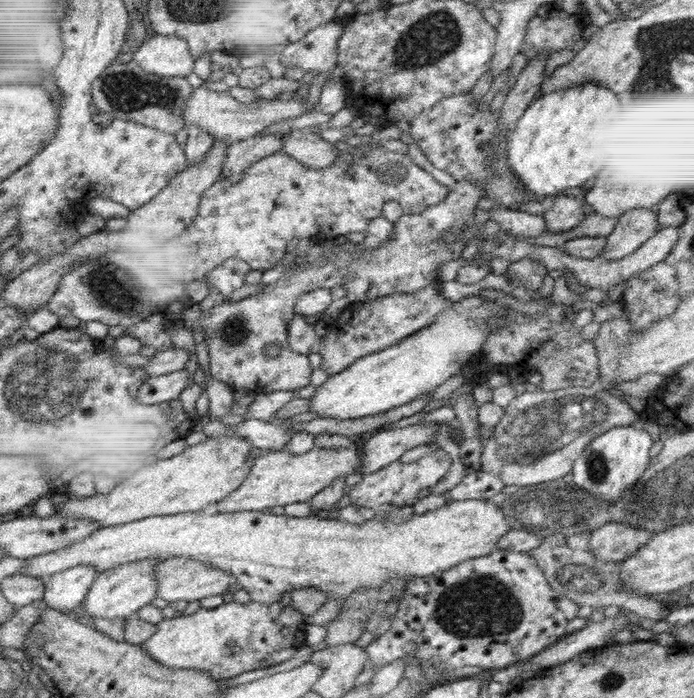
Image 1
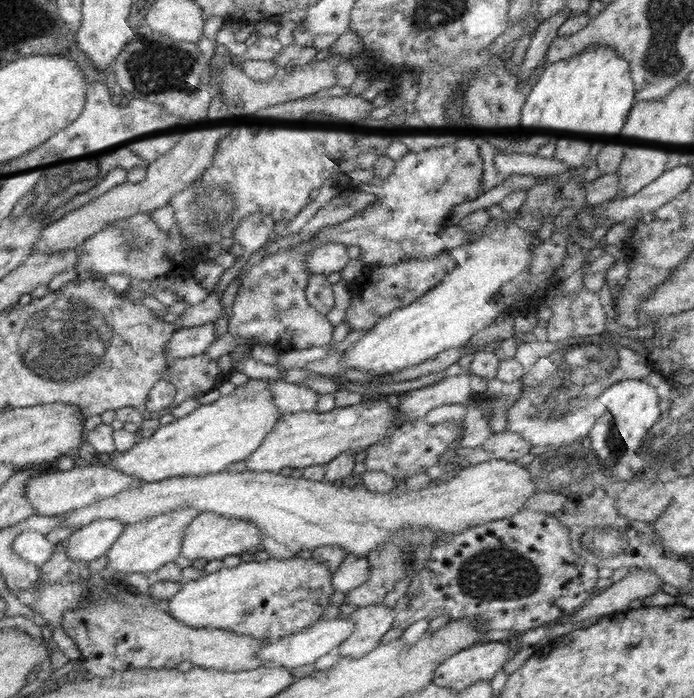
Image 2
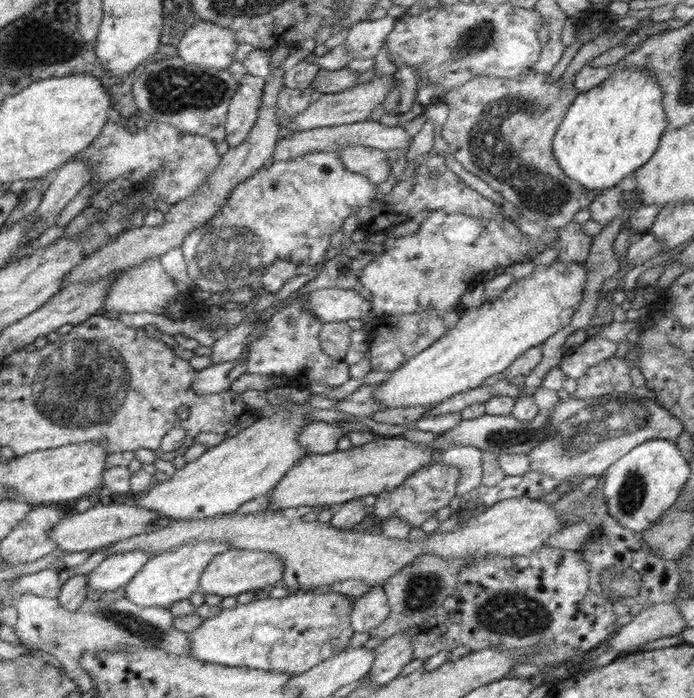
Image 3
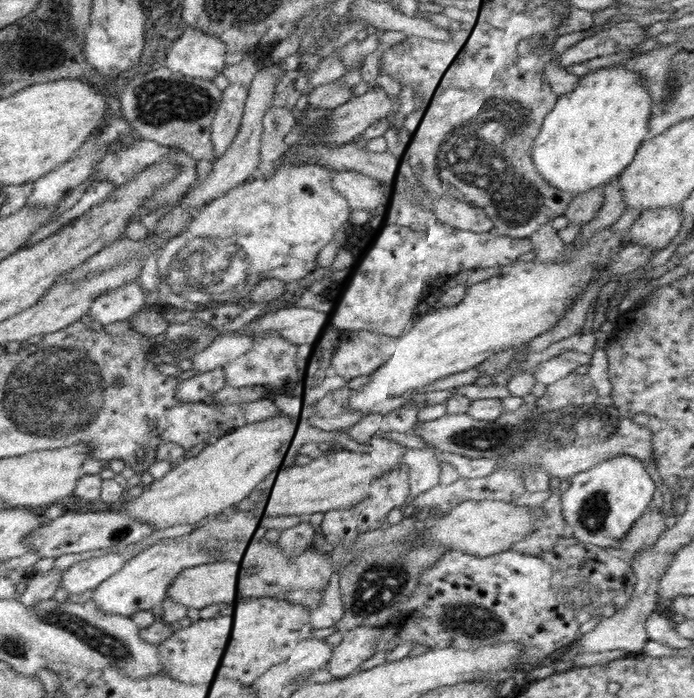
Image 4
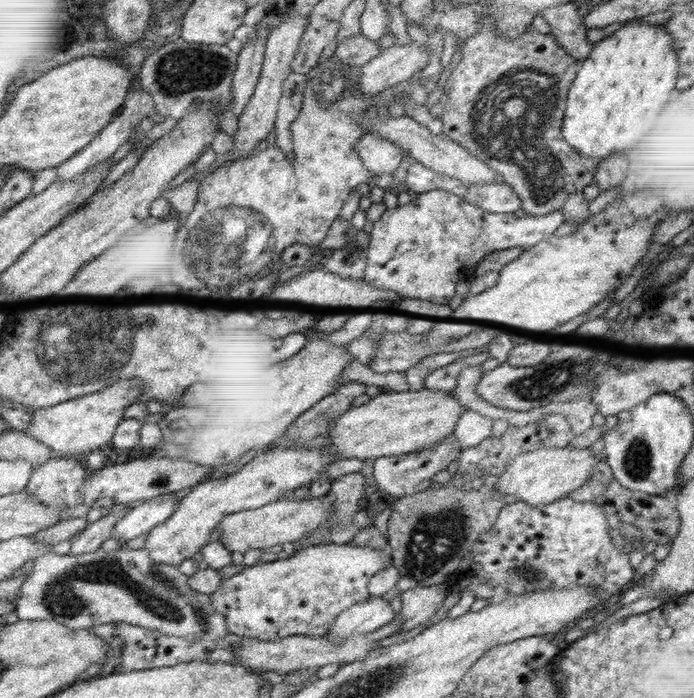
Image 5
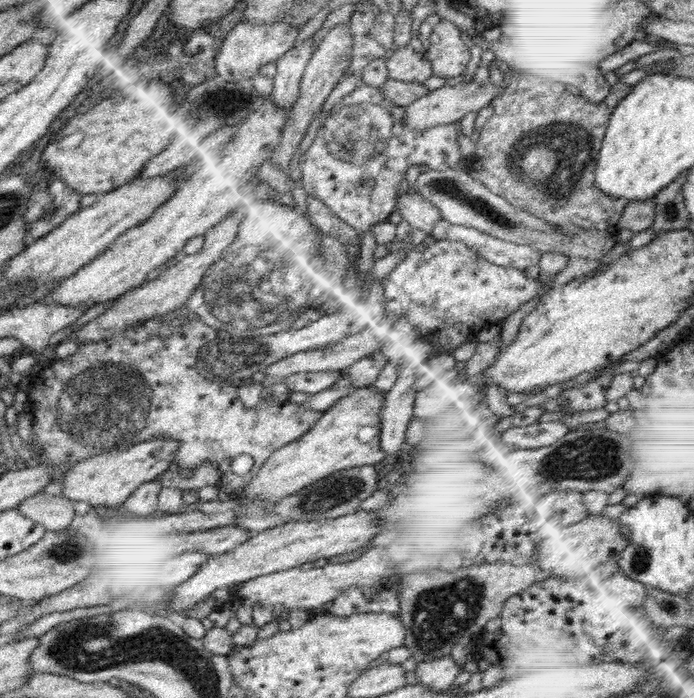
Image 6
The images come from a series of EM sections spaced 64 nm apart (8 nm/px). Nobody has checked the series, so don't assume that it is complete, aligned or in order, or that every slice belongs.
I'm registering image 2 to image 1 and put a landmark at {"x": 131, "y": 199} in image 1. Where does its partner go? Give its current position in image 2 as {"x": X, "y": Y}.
{"x": 152, "y": 151}

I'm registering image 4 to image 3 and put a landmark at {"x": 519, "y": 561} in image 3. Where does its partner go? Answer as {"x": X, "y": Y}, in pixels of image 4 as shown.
{"x": 475, "y": 565}

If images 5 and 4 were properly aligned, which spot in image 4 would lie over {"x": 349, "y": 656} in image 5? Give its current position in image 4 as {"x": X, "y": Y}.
{"x": 291, "y": 688}

